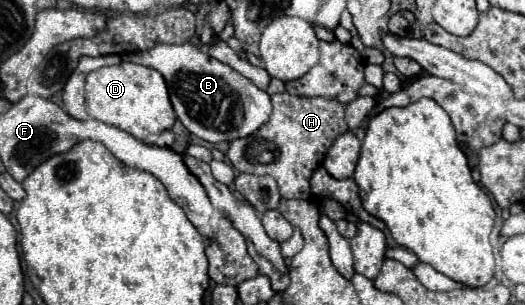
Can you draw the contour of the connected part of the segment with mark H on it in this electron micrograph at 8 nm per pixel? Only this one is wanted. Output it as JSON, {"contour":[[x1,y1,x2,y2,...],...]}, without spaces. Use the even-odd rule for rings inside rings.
{"contour":[[294,94,272,96,272,116,254,134,238,138,230,144,228,162,238,172,272,176,282,192,282,198,310,198,310,176,322,164,332,142,348,132,344,122,344,104,330,98,300,98]]}

